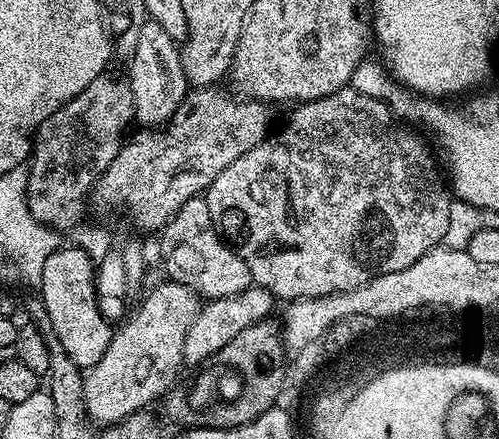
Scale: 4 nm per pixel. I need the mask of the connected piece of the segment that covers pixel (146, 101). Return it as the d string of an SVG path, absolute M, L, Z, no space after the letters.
M147 19L144 27L140 27L136 51L130 54L128 64L130 64L128 80L134 100L134 121L142 127L165 126L188 92L179 46L170 38L168 31L160 27L160 23Z

